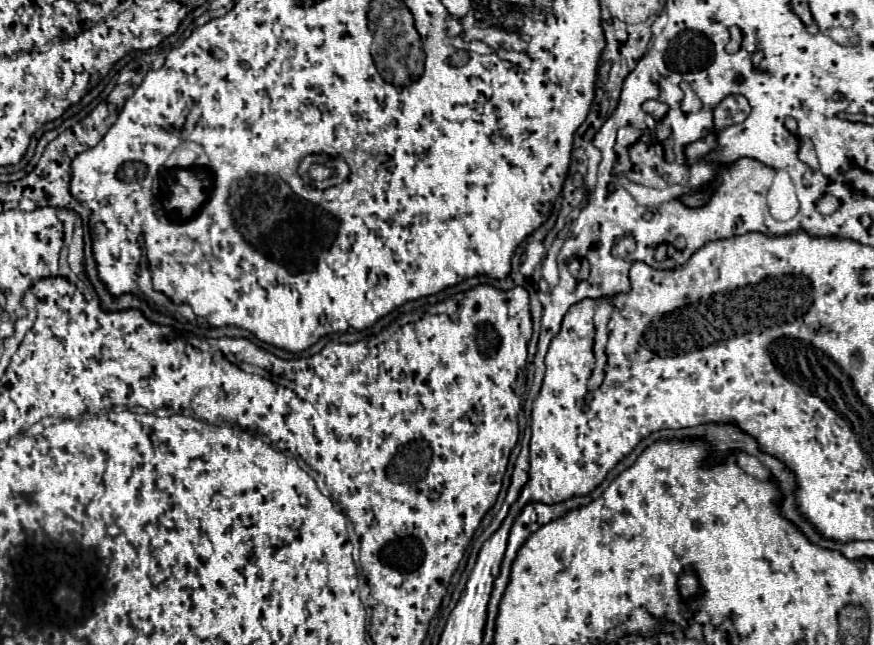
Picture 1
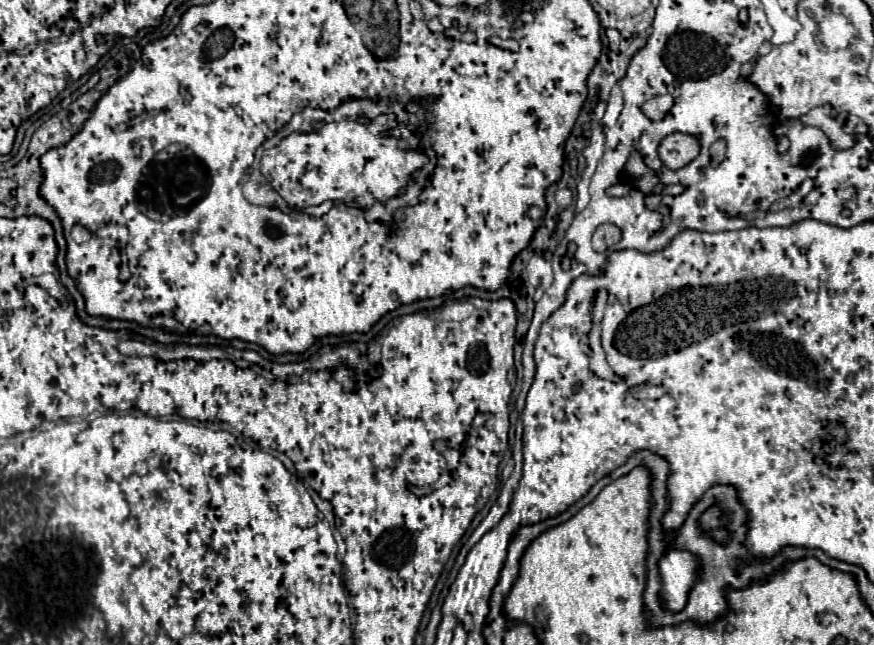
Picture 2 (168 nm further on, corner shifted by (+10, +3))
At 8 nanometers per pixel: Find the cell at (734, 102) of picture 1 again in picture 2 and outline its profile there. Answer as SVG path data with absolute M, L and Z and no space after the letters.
M676 132L662 140L662 146L658 148L658 152L662 154L660 156L662 162L670 170L678 170L678 168L690 164L700 154L700 140L696 136Z

